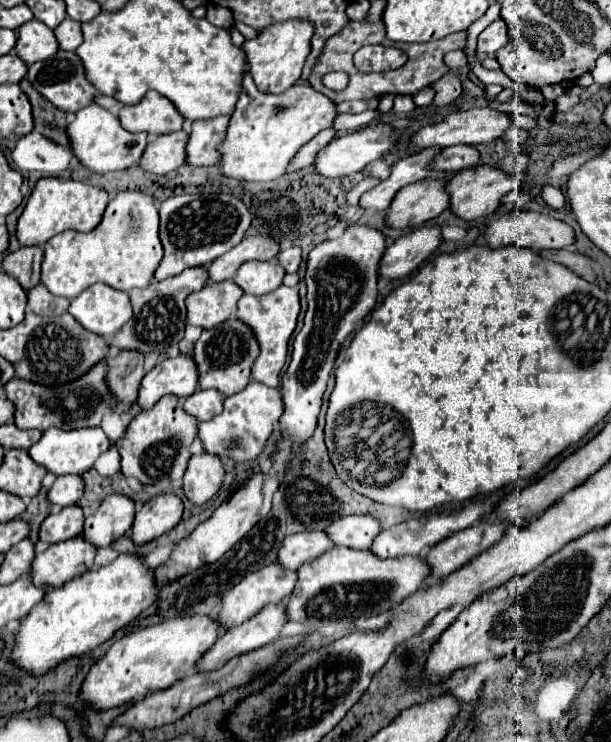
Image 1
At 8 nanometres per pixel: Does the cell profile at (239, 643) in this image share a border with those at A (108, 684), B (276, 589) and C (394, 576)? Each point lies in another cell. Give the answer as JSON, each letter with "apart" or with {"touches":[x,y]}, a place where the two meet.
{"A":{"touches":[207,649]},"B":{"touches":[253,615]},"C":{"touches":[285,612]}}

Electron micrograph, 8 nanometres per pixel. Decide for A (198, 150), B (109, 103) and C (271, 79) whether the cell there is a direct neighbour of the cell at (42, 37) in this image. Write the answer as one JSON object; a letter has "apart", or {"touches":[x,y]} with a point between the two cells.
{"A":"apart","B":"apart","C":"apart"}

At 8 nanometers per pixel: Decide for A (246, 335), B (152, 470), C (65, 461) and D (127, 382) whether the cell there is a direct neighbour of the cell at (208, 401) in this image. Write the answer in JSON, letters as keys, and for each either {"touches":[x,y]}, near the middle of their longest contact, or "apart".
{"A":{"touches":[213,389]},"B":{"touches":[187,413]},"C":"apart","D":"apart"}

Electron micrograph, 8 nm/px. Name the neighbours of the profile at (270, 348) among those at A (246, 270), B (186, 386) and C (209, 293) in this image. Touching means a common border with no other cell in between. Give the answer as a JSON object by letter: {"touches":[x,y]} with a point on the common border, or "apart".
{"A":{"touches":[265,293]},"B":"apart","C":{"touches":[236,304]}}

